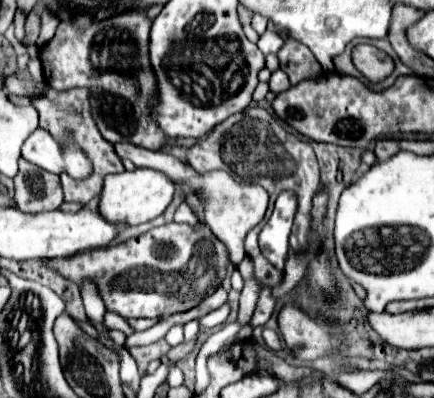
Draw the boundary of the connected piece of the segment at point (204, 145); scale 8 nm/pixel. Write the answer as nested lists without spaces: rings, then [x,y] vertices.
[[[250,106],[240,114],[230,116],[222,124],[216,124],[202,140],[192,144],[186,152],[186,162],[196,170],[196,172],[210,172],[210,170],[224,170],[230,176],[234,176],[236,182],[246,182],[246,184],[260,184],[268,194],[270,194],[270,204],[266,218],[248,232],[246,238],[246,254],[254,262],[254,270],[258,280],[262,284],[278,286],[284,280],[284,272],[276,270],[260,252],[258,248],[258,234],[262,226],[266,224],[274,200],[280,192],[284,190],[294,190],[298,194],[298,212],[294,218],[292,234],[290,234],[290,248],[294,252],[302,250],[308,244],[308,234],[310,234],[310,208],[312,208],[312,196],[320,188],[320,172],[318,172],[318,162],[314,156],[314,150],[308,142],[298,140],[296,136],[288,134],[274,118],[268,114],[262,106]]]

